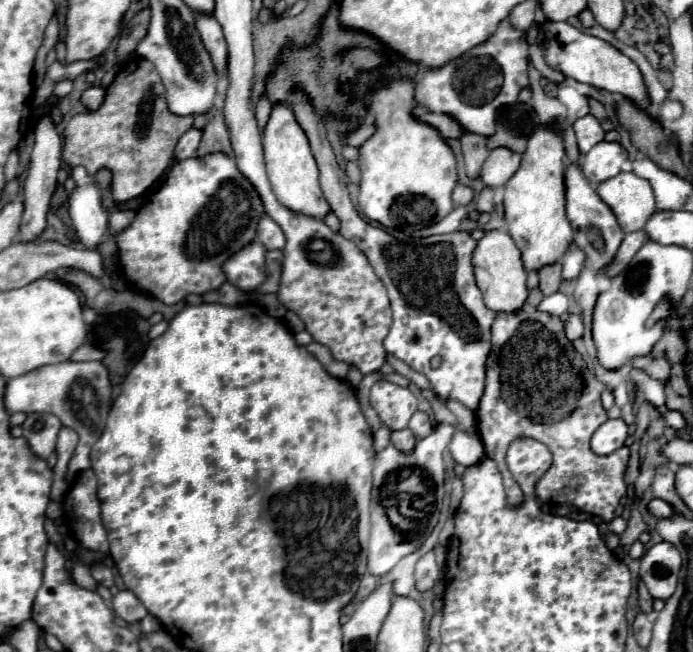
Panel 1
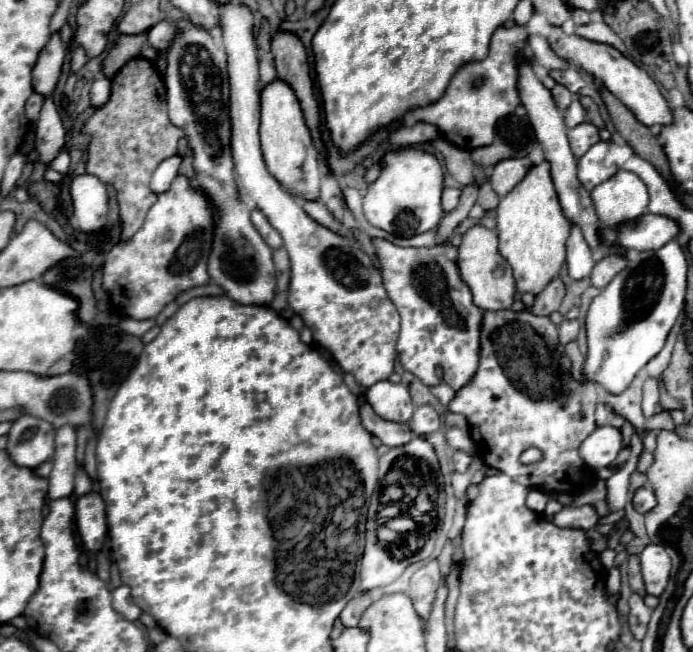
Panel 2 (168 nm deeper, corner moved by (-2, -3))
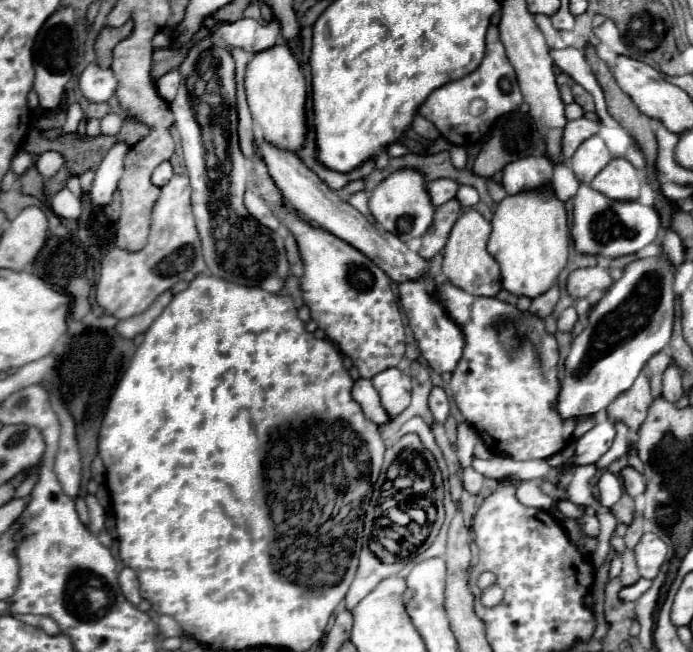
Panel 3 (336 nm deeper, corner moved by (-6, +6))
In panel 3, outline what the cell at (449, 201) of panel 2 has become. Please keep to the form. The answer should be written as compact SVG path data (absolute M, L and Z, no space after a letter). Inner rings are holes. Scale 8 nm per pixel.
M436 179L436 181L430 181L428 183L428 191L430 191L432 203L438 207L438 205L444 205L446 201L454 199L458 187L460 185L454 179Z

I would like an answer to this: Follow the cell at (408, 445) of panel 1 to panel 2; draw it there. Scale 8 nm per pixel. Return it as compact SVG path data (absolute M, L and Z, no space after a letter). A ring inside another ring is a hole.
M358 396L358 404L360 404L360 420L362 420L362 426L372 436L378 436L382 440L382 444L386 444L386 446L404 446L406 442L412 440L412 430L408 428L408 424L390 422L390 420L380 418L372 410L372 406L364 400L364 396Z

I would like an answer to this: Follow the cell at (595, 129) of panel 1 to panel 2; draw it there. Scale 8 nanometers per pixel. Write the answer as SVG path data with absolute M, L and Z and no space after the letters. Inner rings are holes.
M582 122L576 128L568 130L568 140L570 140L570 148L572 148L574 158L580 158L582 154L586 154L586 150L590 146L594 146L600 140L598 128L590 122Z

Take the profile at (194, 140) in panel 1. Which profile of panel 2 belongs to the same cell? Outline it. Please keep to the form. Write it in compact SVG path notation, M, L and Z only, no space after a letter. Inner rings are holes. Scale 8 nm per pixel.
M172 156L168 160L164 160L152 174L152 182L150 182L150 188L156 192L156 194L162 194L170 188L172 180L178 176L178 166L180 166L182 158L180 156Z

